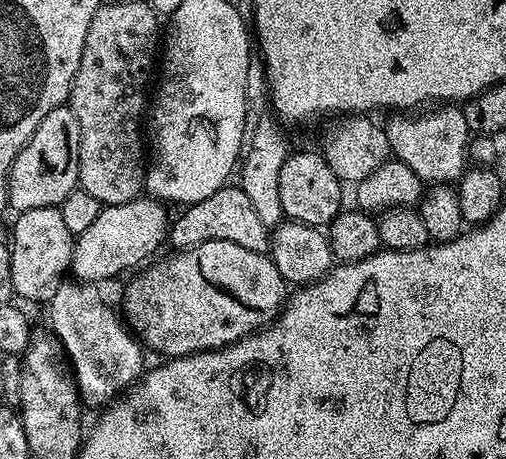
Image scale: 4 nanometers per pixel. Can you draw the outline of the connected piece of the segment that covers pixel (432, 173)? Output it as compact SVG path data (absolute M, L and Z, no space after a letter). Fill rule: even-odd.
M453 103L430 109L433 109L430 113L390 116L393 118L389 125L384 126L384 131L389 136L392 156L407 163L422 183L456 183L467 168L467 150L471 140L465 110Z

